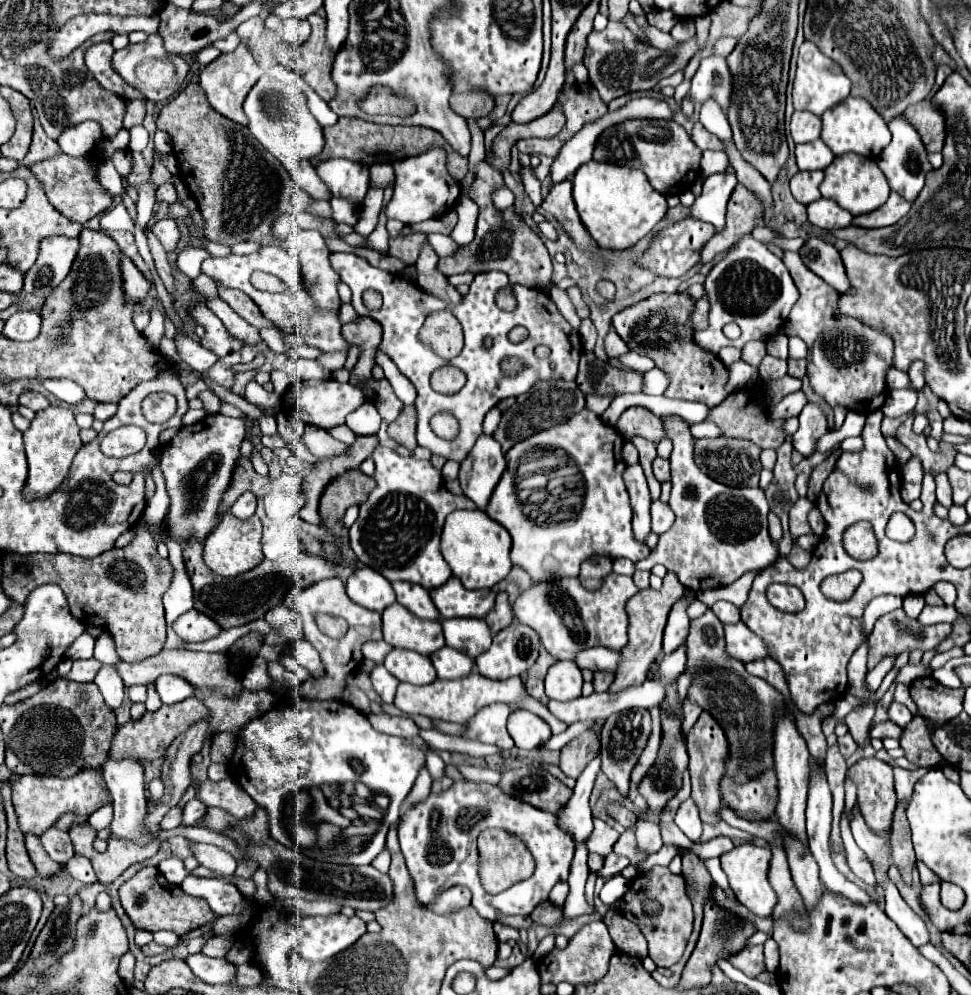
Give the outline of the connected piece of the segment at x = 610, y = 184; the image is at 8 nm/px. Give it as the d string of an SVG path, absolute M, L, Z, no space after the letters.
M589 161L577 169L573 179L573 201L581 223L597 247L613 251L633 247L667 213L667 199L651 187L643 171L597 161Z

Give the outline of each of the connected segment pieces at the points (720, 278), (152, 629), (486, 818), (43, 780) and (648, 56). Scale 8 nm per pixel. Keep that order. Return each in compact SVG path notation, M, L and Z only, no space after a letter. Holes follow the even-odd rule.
M745 235L735 245L735 249L711 269L705 281L705 293L711 301L709 329L695 331L695 341L713 355L717 355L725 345L743 347L751 339L769 339L779 327L785 325L789 311L799 297L797 287L783 261L773 255L765 243L755 241L751 235ZM731 321L741 327L741 337L735 341L727 339L721 331L723 325Z
M137 527L135 539L125 549L111 549L93 559L67 553L5 553L3 563L3 593L17 603L25 603L27 595L45 583L55 583L63 589L69 611L83 625L95 625L109 631L115 639L117 653L123 661L143 661L157 655L165 645L165 613L161 597L171 585L173 567L157 553L157 543L145 529Z
M465 779L455 781L451 789L439 795L429 795L425 801L409 809L399 821L399 841L405 865L413 879L415 897L421 907L429 909L447 887L465 885L473 893L473 907L477 913L491 923L499 921L497 913L529 915L541 901L549 897L553 885L567 881L569 865L575 853L571 837L559 829L555 815L533 809L523 801L501 793L497 785ZM489 827L505 829L521 839L535 859L535 871L529 879L519 881L497 895L489 895L483 889L479 879L479 855L475 851L477 835Z
M81 769L77 775L69 779L61 777L37 777L37 775L23 775L13 783L13 807L19 819L19 829L23 835L41 837L47 829L51 829L57 819L65 813L75 813L73 825L85 825L87 819L101 809L103 805L111 803L111 795L107 793L107 785L103 781L101 769Z
M609 21L605 31L593 31L587 37L583 63L589 69L589 79L593 81L601 99L605 103L609 103L611 99L627 95L631 91L653 89L663 77L669 77L671 73L683 69L695 53L697 53L697 41L695 39L681 43L673 51L655 51L655 47L641 45L637 41L637 37L623 23Z

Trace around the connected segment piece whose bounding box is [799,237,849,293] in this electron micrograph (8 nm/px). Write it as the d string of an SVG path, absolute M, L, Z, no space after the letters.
M809 237L799 249L799 255L805 267L819 275L823 281L827 281L833 289L837 289L839 293L845 293L849 289L849 279L845 277L843 261L833 245L825 243L819 237Z

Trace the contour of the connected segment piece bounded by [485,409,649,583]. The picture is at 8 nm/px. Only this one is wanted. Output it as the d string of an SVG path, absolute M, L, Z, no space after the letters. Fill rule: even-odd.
M583 409L569 421L553 425L551 429L517 443L507 451L507 471L493 491L485 513L511 533L511 561L513 565L525 569L533 583L549 581L553 577L579 577L581 563L593 555L603 555L609 559L627 557L633 563L649 555L649 547L637 541L631 529L629 493L625 491L625 483L621 481L621 473L625 471L621 449L623 437L617 433L617 429L605 425L593 411ZM539 446L563 449L569 457L573 457L573 461L577 461L577 467L585 477L585 501L581 505L581 513L577 513L577 517L569 521L537 525L535 521L525 517L525 513L521 511L521 501L517 501L517 493L513 493L513 473L517 473L521 457Z

